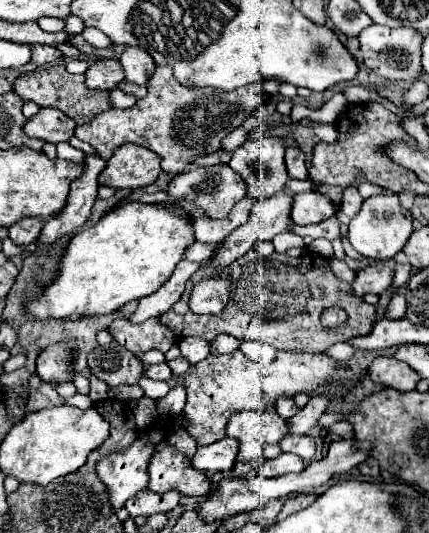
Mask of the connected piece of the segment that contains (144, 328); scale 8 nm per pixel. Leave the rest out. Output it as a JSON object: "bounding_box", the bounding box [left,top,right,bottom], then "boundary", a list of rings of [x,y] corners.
{"bounding_box":[110,318,178,354],"boundary":[[[126,318],[114,320],[110,324],[110,334],[118,344],[134,354],[144,354],[152,348],[168,352],[172,344],[178,342],[178,338],[174,338],[174,332],[168,326],[162,326],[158,318],[150,318],[142,324],[130,324]]]}

